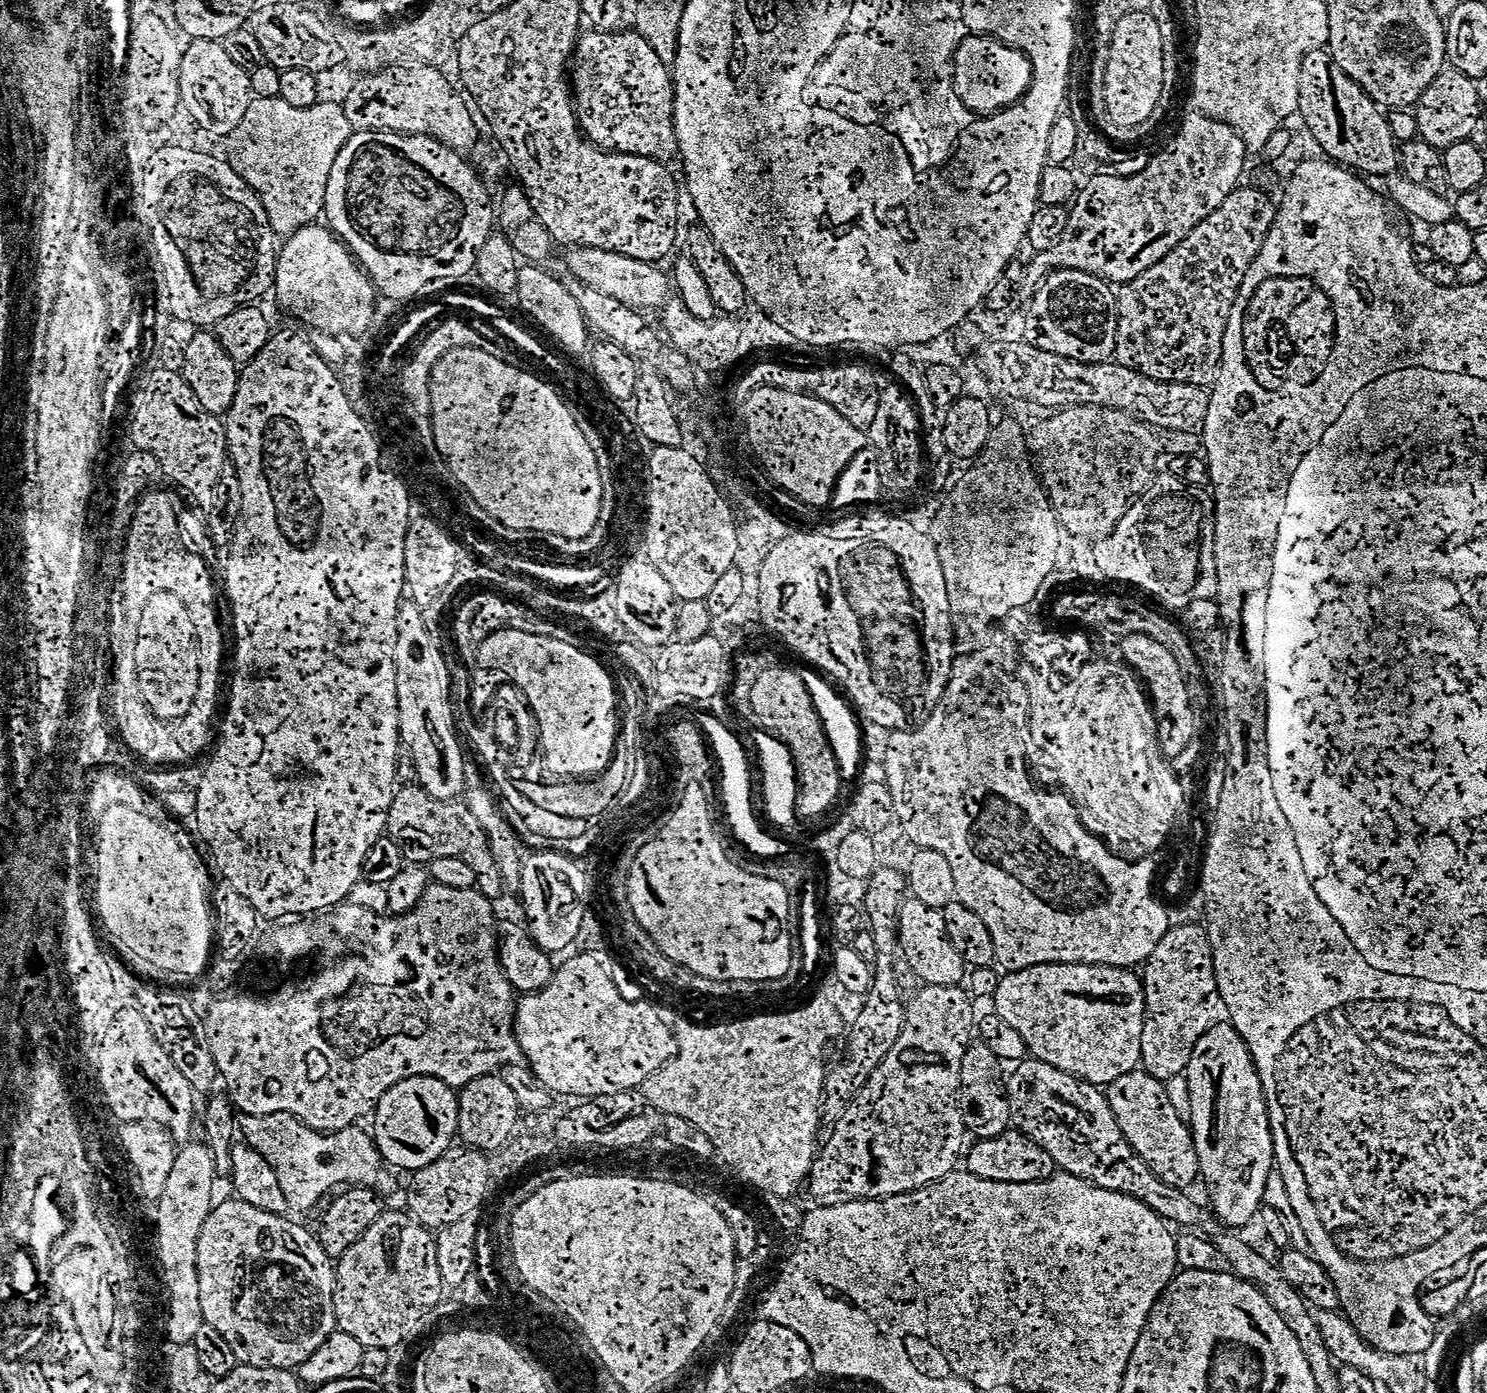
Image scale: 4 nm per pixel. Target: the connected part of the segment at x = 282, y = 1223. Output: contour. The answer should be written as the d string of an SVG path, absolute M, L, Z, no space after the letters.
M239 1198L224 1200L213 1207L211 1214L206 1218L202 1226L202 1234L198 1240L198 1286L202 1298L202 1314L204 1323L214 1330L218 1330L231 1349L237 1354L241 1365L250 1368L286 1368L289 1370L299 1369L300 1365L322 1346L332 1335L338 1331L336 1320L336 1294L337 1294L337 1265L333 1257L326 1254L326 1250L320 1244L315 1235L312 1236L300 1224L295 1224L288 1216L275 1216L266 1214L266 1210L258 1210L258 1206L250 1206L246 1201Z

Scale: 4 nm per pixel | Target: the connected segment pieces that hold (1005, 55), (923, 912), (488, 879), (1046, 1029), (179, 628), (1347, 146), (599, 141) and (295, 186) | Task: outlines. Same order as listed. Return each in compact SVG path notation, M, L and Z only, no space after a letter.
M970 40L958 56L958 88L962 98L978 110L974 118L996 120L1026 104L1038 80L1038 70L1032 54L1024 54L1022 46L998 46L992 42Z
M911 898L900 905L900 952L914 966L917 978L934 986L960 986L966 980L966 965L962 954L954 950L950 934L946 934L946 918L943 911L931 908Z
M419 786L401 787L390 806L386 836L400 847L413 864L428 866L440 858L461 859L473 868L475 887L486 899L496 902L500 895L505 895L504 879L500 877L498 862L494 862L490 842L478 818L470 814L468 805L463 802L439 800Z
M1043 964L1021 972L1008 972L1000 981L994 1004L994 1012L1022 1034L1035 1059L1079 1080L1107 1086L1122 1078L1122 1074L1130 1074L1141 1067L1144 1015L1148 1007L1144 981L1135 971L1097 964Z
M159 592L139 609L140 621L136 624L136 653L131 663L138 674L142 694L152 713L160 720L181 720L194 706L194 694L198 694L198 638L194 622L186 602L178 594Z
M1319 48L1306 54L1302 62L1298 116L1302 124L1310 128L1319 151L1327 159L1368 178L1391 177L1401 167L1400 148L1383 115L1387 116L1380 105L1348 77L1346 70L1334 62L1331 52Z
M585 31L576 44L570 83L574 89L576 115L580 118L581 131L600 151L621 152L661 162L677 159L680 147L674 126L676 89L672 83L672 72L669 65L658 58L654 46L650 46L650 42L646 42L646 38L642 38L639 32Z
M256 98L250 110L246 110L246 118L242 118L242 122L226 138L226 159L233 170L258 194L277 237L289 238L321 219L326 202L326 186L330 182L334 162L352 135L352 127L341 105L318 103L312 108L299 108L279 98Z

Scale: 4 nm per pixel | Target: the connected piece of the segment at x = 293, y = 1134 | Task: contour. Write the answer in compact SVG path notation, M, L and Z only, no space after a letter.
M285 1112L269 1116L244 1116L239 1121L243 1143L258 1150L258 1154L262 1154L262 1158L274 1166L278 1182L282 1182L286 1202L293 1213L310 1211L323 1196L331 1197L341 1186L384 1190L391 1182L393 1173L376 1149L375 1139L369 1133L367 1136L362 1129L353 1126L340 1132L319 1132Z

